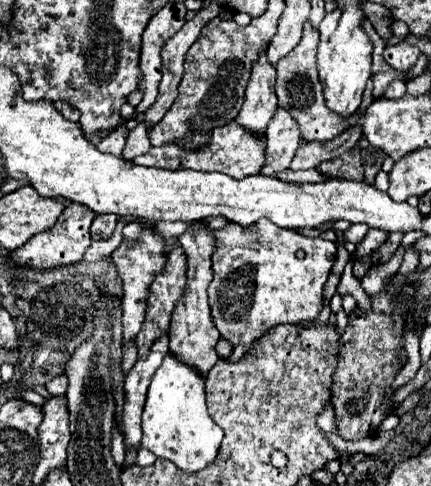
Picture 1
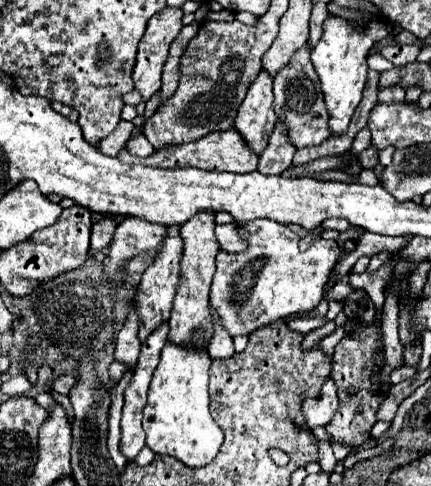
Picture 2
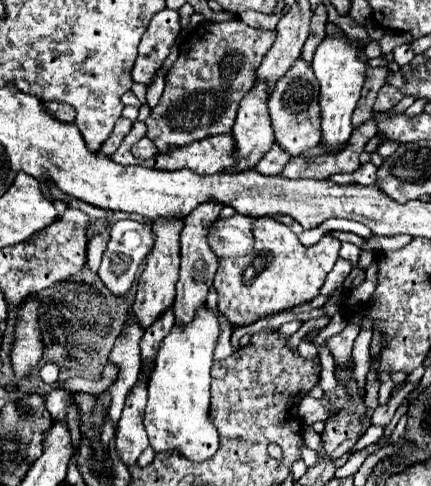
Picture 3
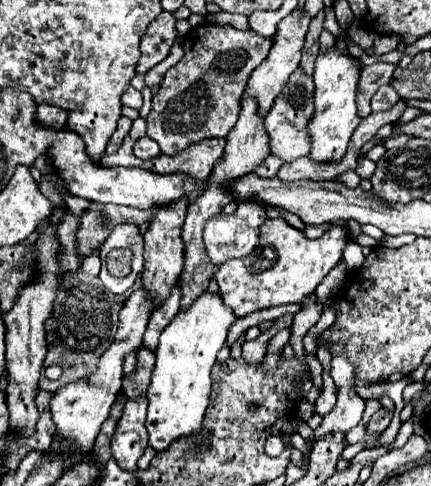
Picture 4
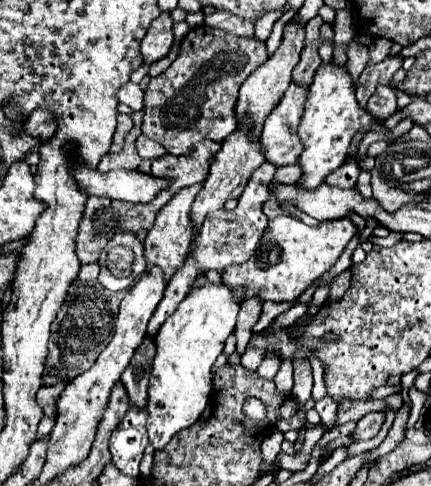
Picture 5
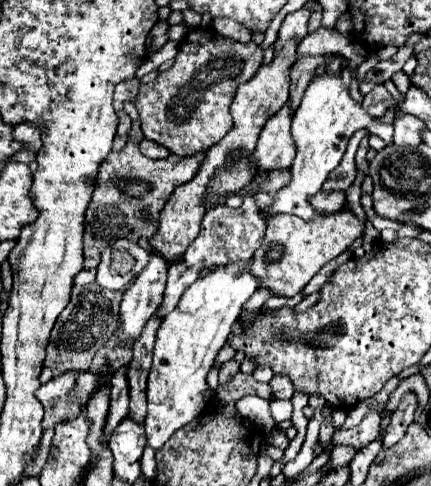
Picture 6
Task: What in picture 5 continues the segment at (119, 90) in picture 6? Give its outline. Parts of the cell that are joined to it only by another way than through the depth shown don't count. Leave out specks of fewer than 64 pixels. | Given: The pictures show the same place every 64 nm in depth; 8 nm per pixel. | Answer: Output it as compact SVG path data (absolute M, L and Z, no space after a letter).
M128 82L128 84L124 84L124 86L120 88L118 100L120 100L122 104L130 106L132 110L142 110L142 108L144 108L144 92L140 90L138 84L132 84L132 82Z

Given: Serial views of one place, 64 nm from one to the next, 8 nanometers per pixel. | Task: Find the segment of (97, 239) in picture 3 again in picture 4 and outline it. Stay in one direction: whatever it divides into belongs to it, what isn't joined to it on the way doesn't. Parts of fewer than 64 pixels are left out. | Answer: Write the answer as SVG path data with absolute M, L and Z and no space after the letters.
M96 248L96 252L92 252L92 256L88 256L88 260L82 260L82 272L90 274L90 276L98 276L100 272L100 248Z

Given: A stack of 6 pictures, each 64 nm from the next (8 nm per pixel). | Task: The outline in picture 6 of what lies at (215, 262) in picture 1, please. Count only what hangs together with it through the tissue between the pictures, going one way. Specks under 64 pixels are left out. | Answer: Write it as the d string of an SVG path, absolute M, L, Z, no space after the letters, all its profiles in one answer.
M342 210L336 214L316 214L314 220L304 222L292 214L276 214L268 218L268 230L262 240L262 246L252 256L250 264L246 264L248 272L260 280L262 288L268 288L274 296L294 296L298 294L316 274L318 270L342 254L352 242L364 232L364 222L360 222L350 210Z

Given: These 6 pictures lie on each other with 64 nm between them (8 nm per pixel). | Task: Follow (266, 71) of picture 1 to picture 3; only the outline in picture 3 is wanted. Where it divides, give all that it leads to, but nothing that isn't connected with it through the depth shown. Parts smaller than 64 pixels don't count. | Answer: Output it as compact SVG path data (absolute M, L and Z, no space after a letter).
M256 82L242 98L232 136L236 142L236 166L228 172L254 168L260 162L260 156L264 156L274 142L272 122L268 120L268 84Z

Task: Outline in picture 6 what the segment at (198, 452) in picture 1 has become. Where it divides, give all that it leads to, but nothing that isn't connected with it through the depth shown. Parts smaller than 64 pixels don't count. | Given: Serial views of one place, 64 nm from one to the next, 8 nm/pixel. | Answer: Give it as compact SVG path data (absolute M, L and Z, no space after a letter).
M236 262L228 266L216 268L210 276L198 278L180 298L174 312L170 312L156 334L156 346L154 346L154 362L148 376L148 414L144 420L148 444L158 450L166 444L166 440L182 426L190 424L202 410L204 410L204 392L208 390L208 370L214 366L214 360L220 352L220 348L226 344L228 334L232 332L234 322L240 316L242 304L258 290L258 280L244 268L246 262Z

